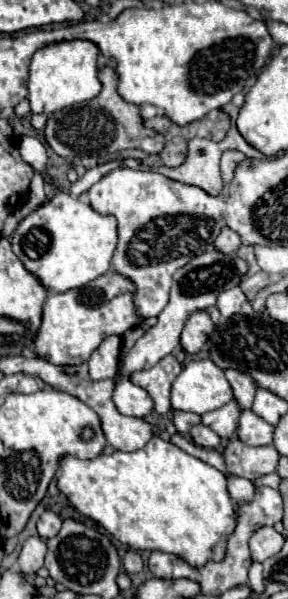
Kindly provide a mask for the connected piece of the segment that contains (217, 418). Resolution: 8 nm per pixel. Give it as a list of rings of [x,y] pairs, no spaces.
[[[232,400],[228,404],[224,404],[222,408],[218,410],[212,410],[212,412],[206,412],[202,416],[202,424],[212,428],[218,436],[222,438],[230,438],[236,428],[238,428],[238,418],[240,418],[240,408],[238,404]]]

